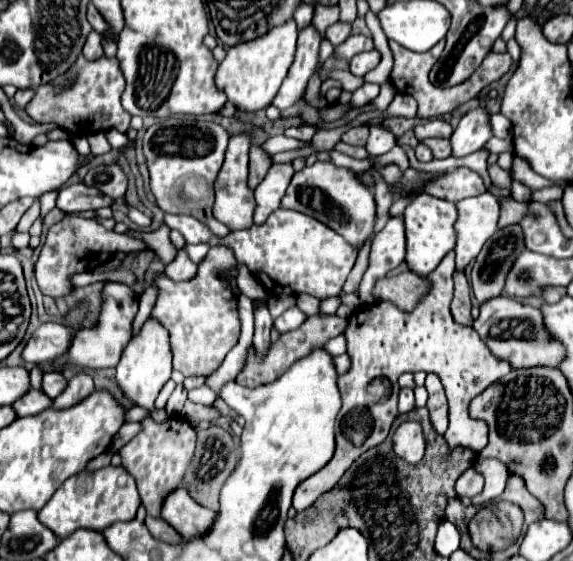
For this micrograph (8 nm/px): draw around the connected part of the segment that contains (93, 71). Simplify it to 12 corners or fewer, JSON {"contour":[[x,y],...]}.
{"contour":[[80,54],[26,104],[34,122],[72,136],[124,132],[126,82],[116,58]]}

